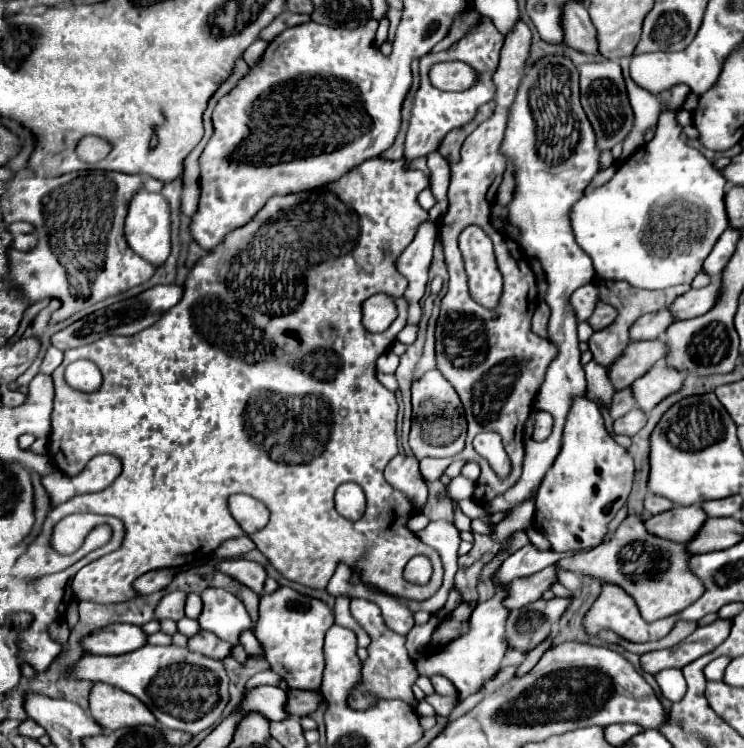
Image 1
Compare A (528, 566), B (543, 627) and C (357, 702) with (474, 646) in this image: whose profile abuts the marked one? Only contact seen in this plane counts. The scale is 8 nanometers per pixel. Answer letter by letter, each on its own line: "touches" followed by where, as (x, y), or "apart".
A: touches (500, 580)
B: touches (505, 630)
C: touches (416, 668)

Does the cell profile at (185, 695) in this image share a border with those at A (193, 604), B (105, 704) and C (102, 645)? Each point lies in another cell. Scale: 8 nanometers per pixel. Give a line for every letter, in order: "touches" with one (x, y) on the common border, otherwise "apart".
A: apart
B: touches (132, 695)
C: touches (117, 654)

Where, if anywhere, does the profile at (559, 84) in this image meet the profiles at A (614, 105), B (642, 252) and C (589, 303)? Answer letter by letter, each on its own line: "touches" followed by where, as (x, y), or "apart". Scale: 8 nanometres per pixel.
A: touches (585, 111)
B: touches (576, 238)
C: touches (571, 297)

